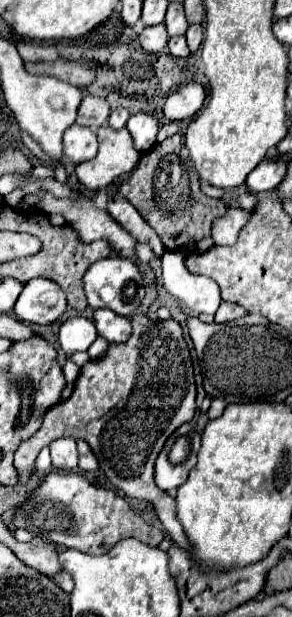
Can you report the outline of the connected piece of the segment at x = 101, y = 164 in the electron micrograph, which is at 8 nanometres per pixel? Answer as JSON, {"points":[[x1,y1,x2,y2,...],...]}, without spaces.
{"points":[[103,125,97,131,99,153,75,169,77,179,91,191,99,191,111,185,119,175,133,171,139,161,139,153,133,147,133,139,127,129,111,129]]}

